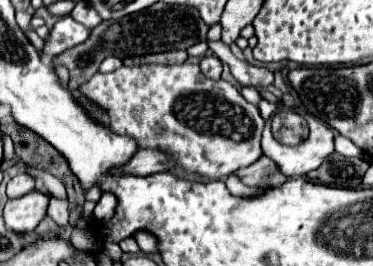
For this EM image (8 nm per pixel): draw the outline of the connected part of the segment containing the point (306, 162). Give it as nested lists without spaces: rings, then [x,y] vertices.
[[[305,114],[309,122],[309,138],[297,146],[283,146],[271,134],[271,120],[265,122],[263,130],[263,154],[269,156],[285,176],[305,176],[311,170],[317,170],[335,150],[333,138],[335,132],[327,122],[315,118],[313,114]]]

